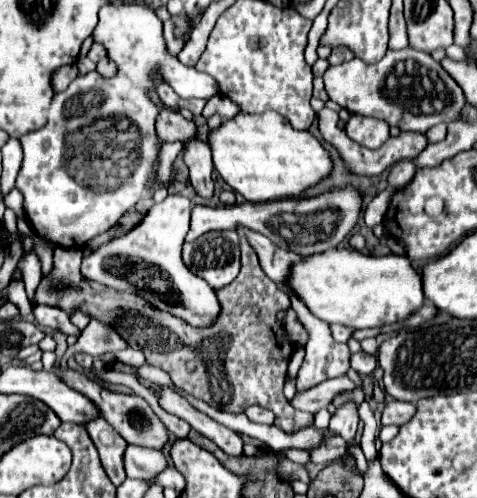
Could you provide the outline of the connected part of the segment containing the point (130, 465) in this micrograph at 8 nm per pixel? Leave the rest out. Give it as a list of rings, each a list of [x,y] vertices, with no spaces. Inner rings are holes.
[[[136,446],[126,448],[123,460],[126,476],[132,479],[151,480],[167,466],[162,452]]]

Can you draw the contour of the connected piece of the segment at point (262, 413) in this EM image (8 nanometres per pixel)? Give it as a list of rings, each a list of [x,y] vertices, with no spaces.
[[[252,406],[246,410],[246,416],[256,422],[256,424],[274,424],[274,414],[266,408],[258,408],[258,406]]]

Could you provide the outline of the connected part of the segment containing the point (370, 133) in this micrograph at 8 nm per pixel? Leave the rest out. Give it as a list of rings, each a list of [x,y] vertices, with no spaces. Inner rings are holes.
[[[352,114],[348,124],[346,124],[346,132],[348,136],[368,148],[380,148],[388,138],[390,138],[390,126],[382,120],[376,118],[362,118]]]

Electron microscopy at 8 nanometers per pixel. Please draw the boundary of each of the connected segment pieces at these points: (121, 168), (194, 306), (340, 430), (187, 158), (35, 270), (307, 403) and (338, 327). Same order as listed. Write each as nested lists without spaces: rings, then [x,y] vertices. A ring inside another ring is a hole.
[[[104,6],[100,10],[100,22],[92,32],[94,42],[102,44],[108,52],[108,58],[118,66],[114,78],[102,78],[98,72],[78,76],[64,92],[54,94],[50,104],[50,120],[40,130],[28,132],[20,138],[24,148],[24,160],[16,178],[16,188],[24,194],[24,212],[26,220],[32,224],[34,232],[62,248],[80,248],[86,246],[94,236],[108,232],[118,224],[118,220],[136,206],[144,194],[144,180],[152,170],[152,160],[156,160],[156,114],[158,108],[146,96],[152,90],[152,72],[162,72],[164,80],[176,90],[180,98],[212,98],[218,94],[216,80],[196,68],[188,68],[178,62],[176,56],[168,56],[162,38],[162,22],[148,6],[122,6],[112,8]],[[98,122],[108,134],[108,148],[98,148],[96,140],[86,138],[68,138],[68,132],[82,130]]]
[[[170,194],[164,202],[154,204],[148,216],[144,216],[144,220],[132,232],[110,240],[86,256],[80,268],[82,276],[116,290],[138,294],[146,302],[164,312],[170,312],[194,328],[212,326],[220,314],[216,292],[208,286],[206,280],[188,272],[182,262],[182,244],[190,228],[192,208],[194,204],[186,196]]]
[[[348,402],[340,408],[336,408],[336,412],[332,414],[330,420],[330,430],[336,432],[338,436],[342,436],[346,442],[354,440],[356,428],[358,428],[358,406],[354,402]]]
[[[186,140],[184,142],[184,164],[188,166],[192,186],[196,194],[204,200],[212,200],[214,196],[214,180],[212,180],[212,152],[210,146],[202,140]]]
[[[34,250],[30,254],[24,254],[22,260],[18,262],[18,266],[22,268],[22,276],[24,276],[24,286],[26,286],[26,294],[32,300],[34,292],[40,284],[40,260],[34,254]]]
[[[338,376],[338,378],[332,378],[332,380],[324,380],[324,384],[318,384],[308,390],[302,390],[302,392],[296,392],[296,396],[290,400],[290,404],[296,408],[296,410],[304,410],[304,412],[318,412],[322,408],[328,408],[328,404],[332,402],[332,398],[336,394],[340,394],[342,390],[352,390],[354,388],[354,382],[348,380],[348,376]]]
[[[332,324],[330,326],[332,328],[332,336],[338,340],[338,342],[348,342],[350,338],[352,338],[352,328],[348,328],[348,326],[342,326],[342,324]]]

